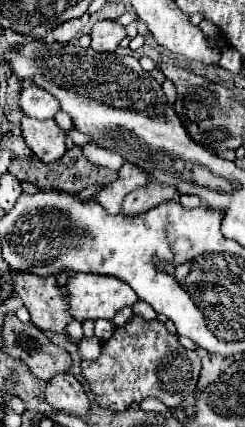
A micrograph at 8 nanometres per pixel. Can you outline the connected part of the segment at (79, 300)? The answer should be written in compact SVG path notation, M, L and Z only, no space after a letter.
M74 274L64 284L68 296L68 312L76 320L112 318L116 310L134 306L136 294L126 282L112 276Z

